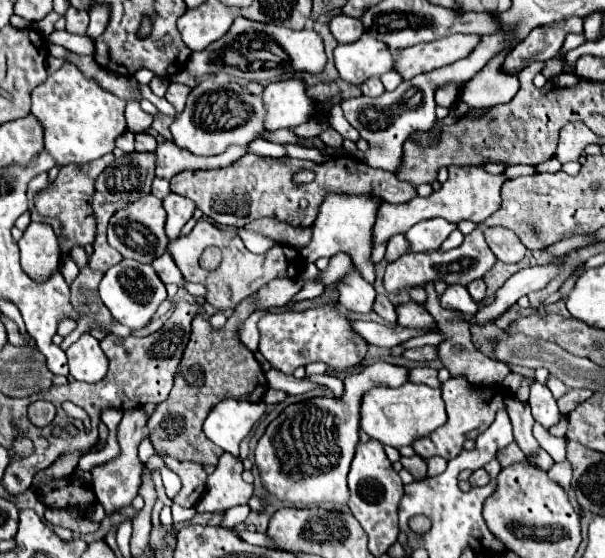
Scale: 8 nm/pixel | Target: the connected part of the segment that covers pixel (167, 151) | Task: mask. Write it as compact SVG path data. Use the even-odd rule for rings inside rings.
M164 141L156 149L156 157L158 157L156 159L156 177L172 179L176 173L186 171L186 169L220 169L220 167L230 165L232 161L242 157L244 153L246 153L246 147L232 145L230 149L226 149L220 155L202 157L202 155L190 153L188 149L178 147L172 141Z

